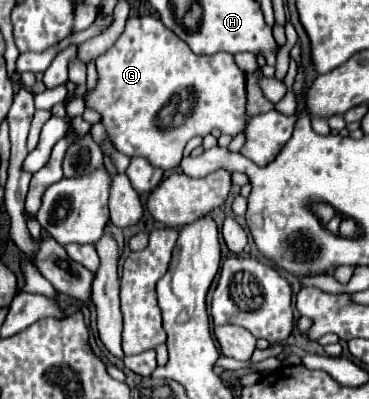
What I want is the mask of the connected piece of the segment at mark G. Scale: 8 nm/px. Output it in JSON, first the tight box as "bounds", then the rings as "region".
{"bounds":[87,18,295,168],"region":[[[129,18],[123,36],[119,36],[113,48],[109,48],[95,62],[99,82],[97,88],[87,96],[87,106],[103,116],[103,126],[119,152],[127,156],[143,156],[157,168],[177,168],[185,144],[195,136],[207,136],[213,128],[219,128],[231,138],[237,134],[245,134],[241,154],[253,160],[257,166],[265,166],[267,162],[271,162],[293,134],[295,116],[283,116],[281,112],[247,116],[247,78],[245,72],[235,64],[235,58],[231,54],[219,52],[215,56],[197,56],[183,40],[179,40],[179,36],[165,28],[159,18]]]}

